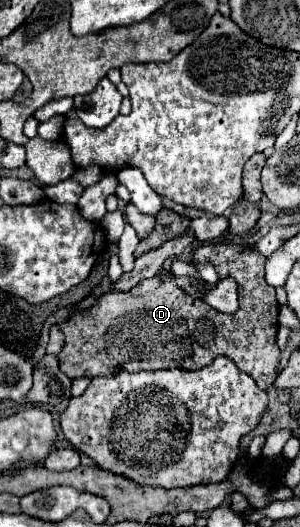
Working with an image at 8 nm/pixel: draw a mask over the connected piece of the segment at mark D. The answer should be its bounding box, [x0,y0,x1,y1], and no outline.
[57,242,281,390]

